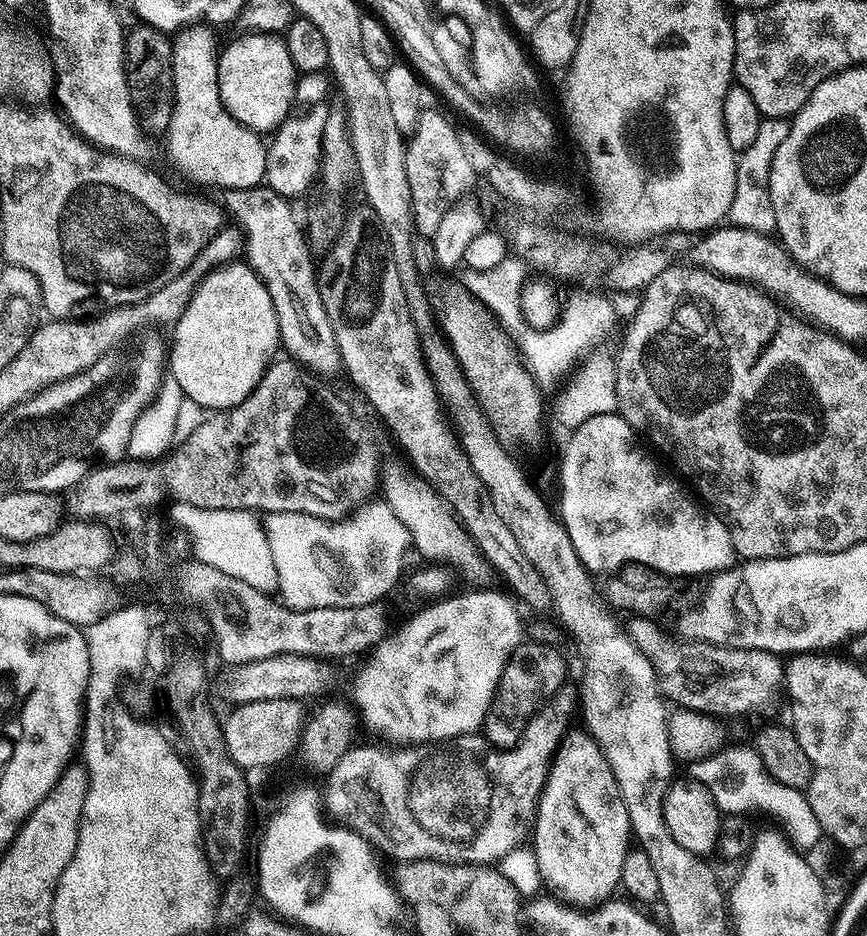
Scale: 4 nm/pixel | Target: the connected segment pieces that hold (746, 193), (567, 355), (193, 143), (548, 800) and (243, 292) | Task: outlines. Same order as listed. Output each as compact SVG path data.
M783 116L763 117L758 126L758 135L754 143L745 152L739 153L736 162L736 185L734 186L734 202L730 202L726 220L733 228L745 228L765 234L775 233L774 206L770 202L770 166L774 162L774 154L778 154L778 146L786 142L789 121Z
M510 254L502 262L498 262L494 270L470 268L463 273L462 279L476 300L482 301L495 314L497 320L511 333L525 353L544 347L545 364L540 369L535 369L534 375L541 389L548 390L548 387L559 378L560 372L569 371L568 363L575 358L579 348L586 347L595 336L611 330L612 323L616 320L616 312L612 309L611 302L604 296L576 296L569 302L565 312L563 309L562 319L552 327L543 331L529 328L528 323L520 315L520 290L526 283L524 268L526 269L525 261L519 255Z
M204 22L185 25L172 40L174 110L166 133L168 156L184 176L212 188L255 188L264 184L265 141L226 110L218 90L215 29Z
M572 731L565 737L563 747L556 753L552 767L548 770L548 781L544 784L544 791L540 793L538 807L534 812L534 836L536 832L536 844L534 843L534 851L538 858L538 870L540 871L540 879L545 889L549 888L553 897L559 898L563 903L569 906L575 906L581 910L591 909L593 906L599 906L613 895L612 891L620 888L620 879L622 878L622 862L626 862L626 854L630 850L630 841L633 839L632 827L630 826L630 818L626 814L626 802L622 802L622 794L618 782L614 778L614 774L610 770L608 760L604 756L604 751L596 745L595 740L588 735L587 731Z
M244 262L226 264L223 268L217 268L216 271L211 272L200 283L192 296L192 301L188 303L171 332L171 379L178 382L185 397L200 403L205 410L223 410L242 402L256 389L258 382L264 377L264 371L268 369L268 365L272 363L281 347L274 302L270 302L270 294L260 281L259 274Z

